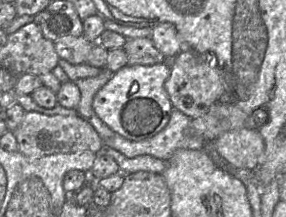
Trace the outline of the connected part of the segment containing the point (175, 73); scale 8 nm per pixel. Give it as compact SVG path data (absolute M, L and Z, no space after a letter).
M184 47L175 56L170 67L171 72L164 86L173 109L181 111L192 119L198 118L206 114L209 108L223 96L224 79L214 54L198 53Z

